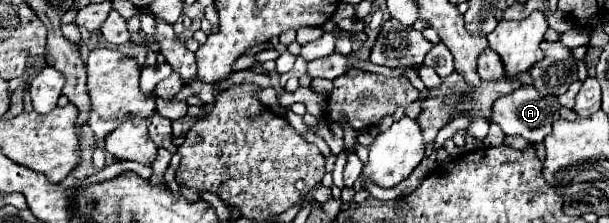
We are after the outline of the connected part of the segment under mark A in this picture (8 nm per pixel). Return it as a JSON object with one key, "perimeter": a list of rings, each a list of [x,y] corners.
{"perimeter":[[[521,86],[517,92],[497,100],[497,106],[493,106],[493,122],[499,124],[507,136],[523,136],[529,142],[543,142],[551,132],[551,124],[559,116],[559,108],[561,104],[555,96],[543,96],[533,86]]]}

